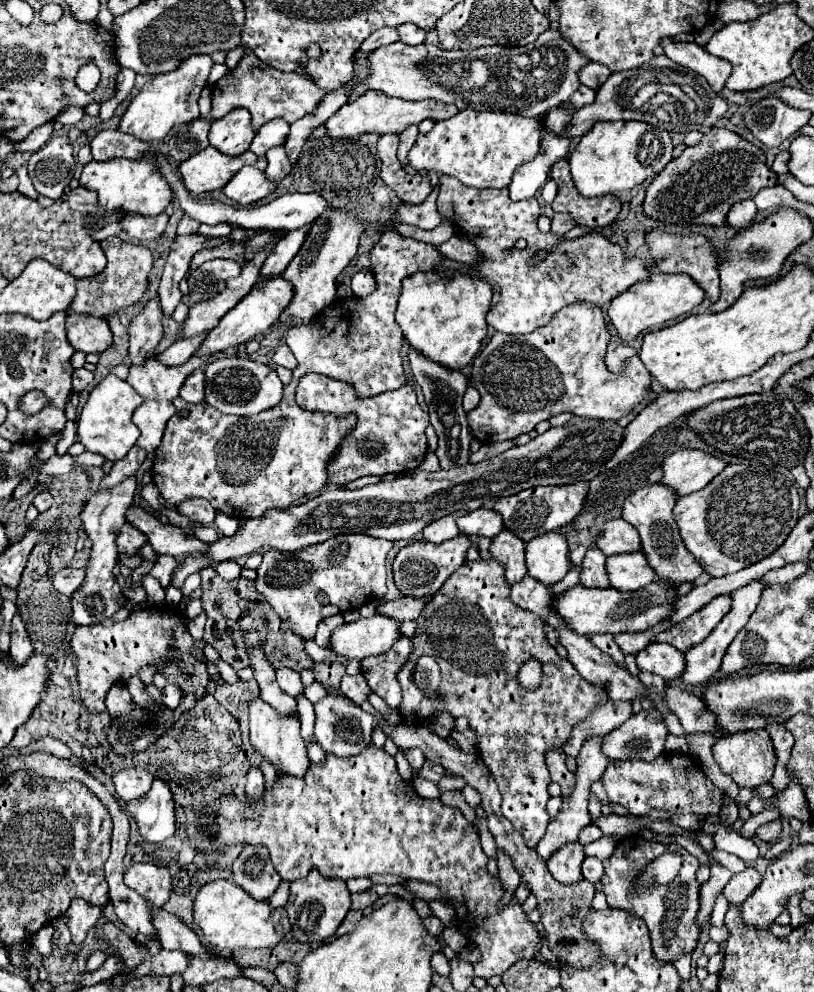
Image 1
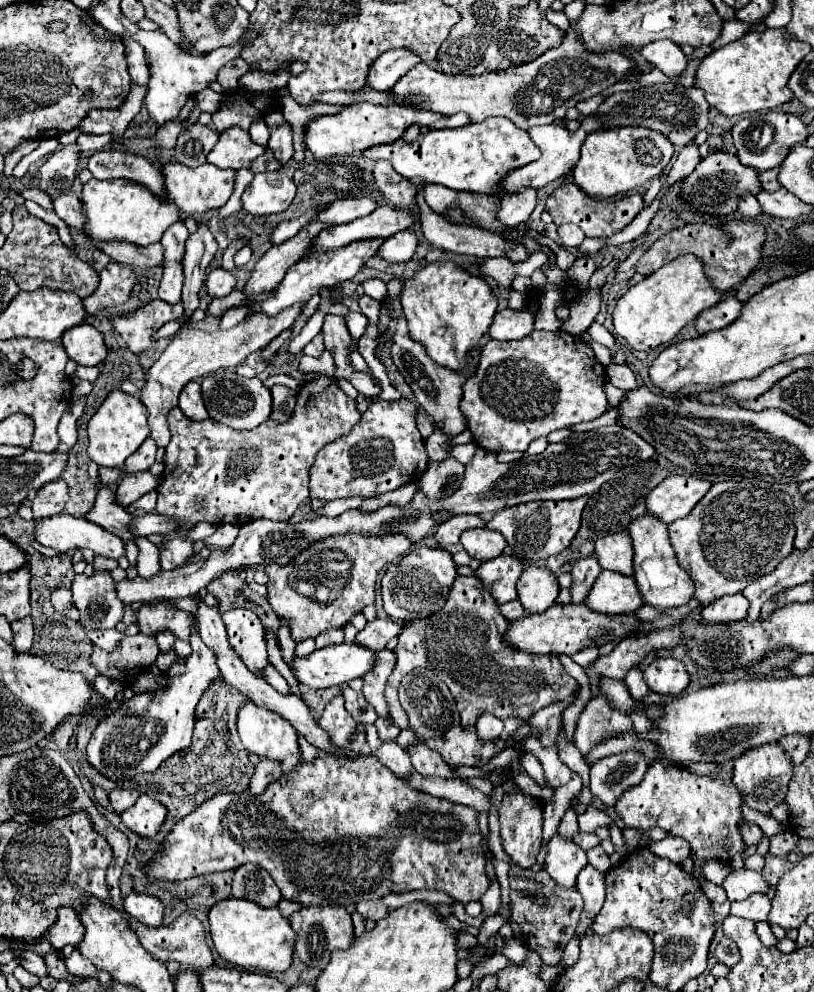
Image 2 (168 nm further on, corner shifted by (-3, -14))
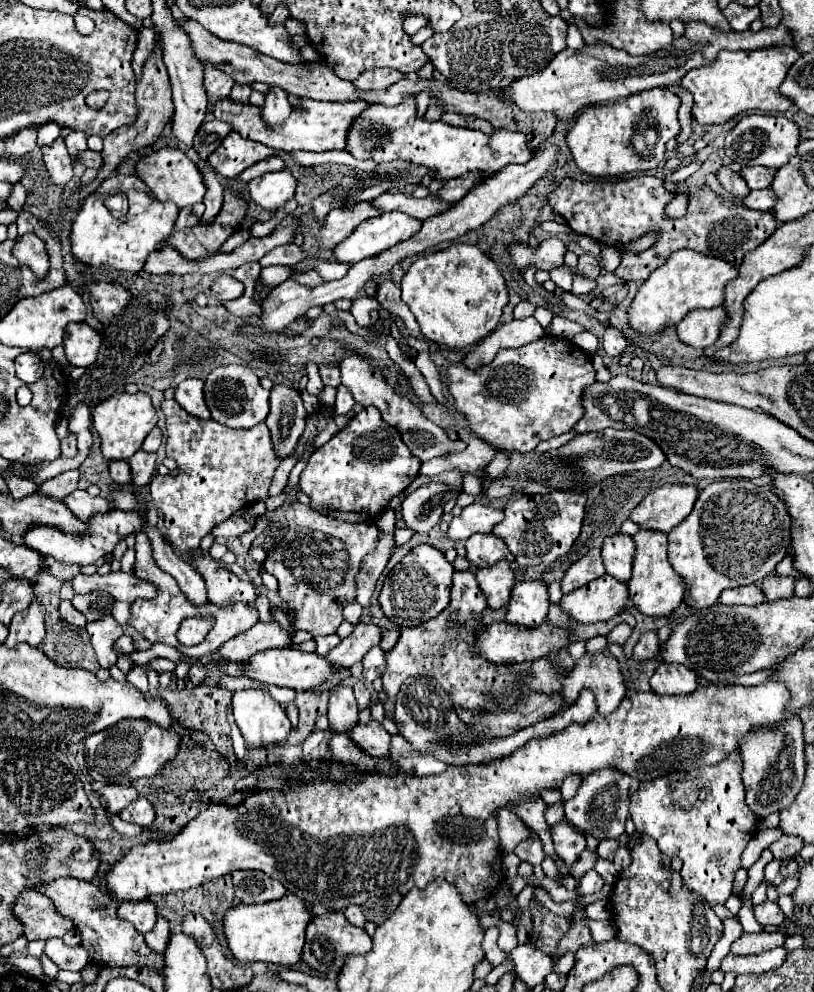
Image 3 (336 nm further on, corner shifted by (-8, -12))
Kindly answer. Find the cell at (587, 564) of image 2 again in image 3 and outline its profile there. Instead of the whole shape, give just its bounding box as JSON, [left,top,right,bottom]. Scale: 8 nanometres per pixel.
[560,548,604,594]

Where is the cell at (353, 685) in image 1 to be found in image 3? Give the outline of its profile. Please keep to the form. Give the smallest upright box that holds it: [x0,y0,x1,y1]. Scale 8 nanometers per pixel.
[354,682,370,708]

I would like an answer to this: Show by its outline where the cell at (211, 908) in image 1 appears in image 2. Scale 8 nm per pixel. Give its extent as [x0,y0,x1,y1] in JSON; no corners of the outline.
[209,898,295,974]

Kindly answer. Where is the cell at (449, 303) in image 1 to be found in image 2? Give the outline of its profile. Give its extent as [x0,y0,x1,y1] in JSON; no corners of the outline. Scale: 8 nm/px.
[401,260,497,372]

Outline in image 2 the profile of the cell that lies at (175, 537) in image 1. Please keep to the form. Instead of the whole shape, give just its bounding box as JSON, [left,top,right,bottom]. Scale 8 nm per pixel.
[87,484,135,542]

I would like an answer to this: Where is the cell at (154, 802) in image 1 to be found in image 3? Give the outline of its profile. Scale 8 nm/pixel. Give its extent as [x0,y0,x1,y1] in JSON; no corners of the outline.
[118,796,156,826]

